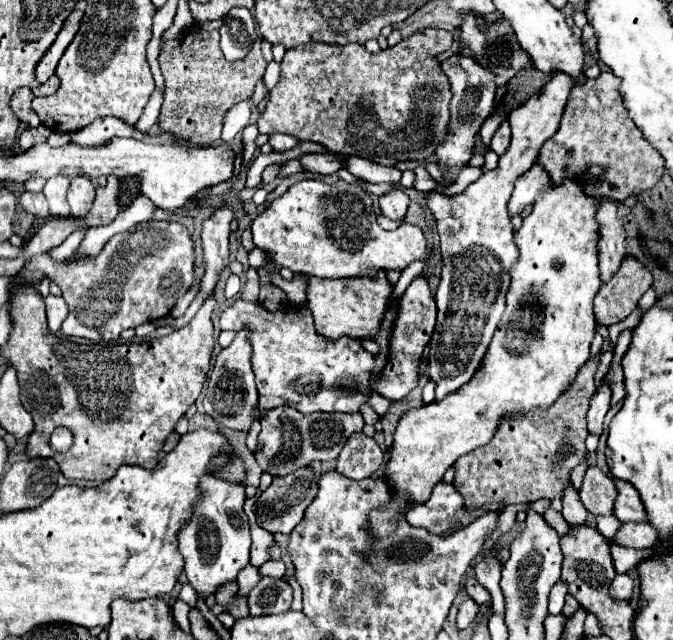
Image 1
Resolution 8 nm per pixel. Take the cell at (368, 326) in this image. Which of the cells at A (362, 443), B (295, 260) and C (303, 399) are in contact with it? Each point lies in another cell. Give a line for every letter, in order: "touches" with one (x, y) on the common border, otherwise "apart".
A: apart
B: touches (347, 276)
C: touches (323, 334)

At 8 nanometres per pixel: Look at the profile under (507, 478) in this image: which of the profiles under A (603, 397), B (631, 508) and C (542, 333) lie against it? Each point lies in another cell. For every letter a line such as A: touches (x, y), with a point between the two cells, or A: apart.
A: touches (587, 411)
B: apart
C: touches (523, 413)

